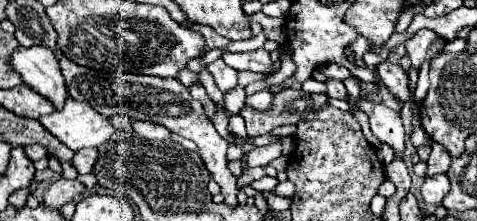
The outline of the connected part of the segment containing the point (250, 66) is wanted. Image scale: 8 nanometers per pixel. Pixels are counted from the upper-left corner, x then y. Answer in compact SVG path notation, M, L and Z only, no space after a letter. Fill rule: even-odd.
M259 48L259 52L245 52L245 54L237 54L237 52L225 52L221 54L221 58L233 66L235 70L249 70L249 72L271 72L273 62L269 60L269 52L265 52L263 48Z

